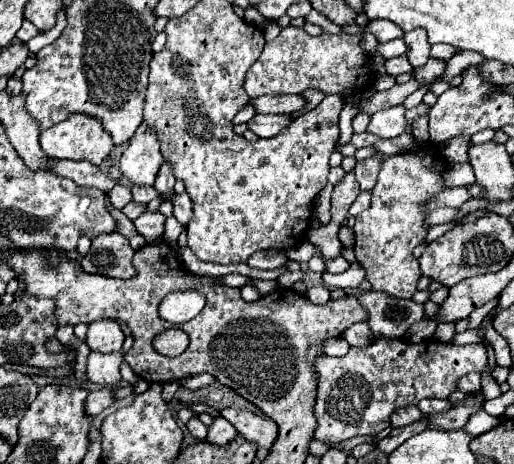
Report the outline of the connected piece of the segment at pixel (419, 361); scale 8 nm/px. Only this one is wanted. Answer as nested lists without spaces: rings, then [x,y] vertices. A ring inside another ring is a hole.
[[[375,338],[373,344],[363,348],[349,348],[345,356],[327,356],[319,354],[315,358],[315,376],[317,376],[317,400],[315,400],[315,438],[333,446],[341,440],[353,436],[367,436],[377,434],[389,426],[389,416],[401,408],[419,404],[423,398],[449,398],[451,392],[457,390],[457,382],[461,376],[469,372],[481,372],[487,366],[487,354],[483,344],[467,344],[455,346],[437,340],[423,340],[419,344],[401,340],[401,338]]]

